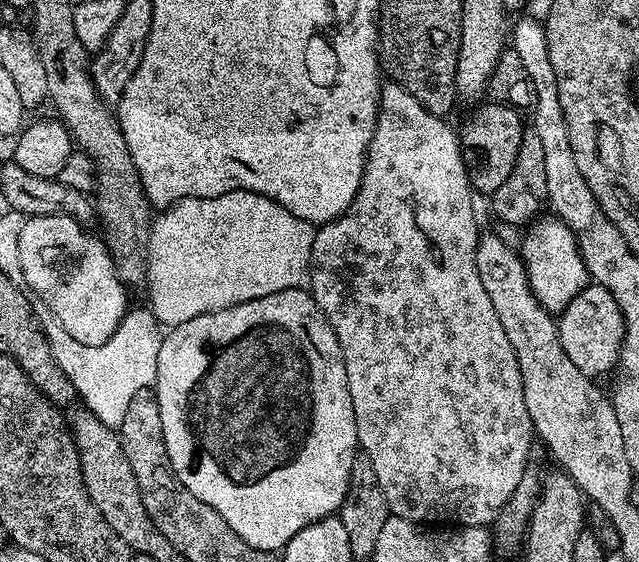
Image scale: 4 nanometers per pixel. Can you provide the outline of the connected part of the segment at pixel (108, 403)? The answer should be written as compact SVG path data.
M40 306L35 314L39 327L47 337L54 361L73 383L84 406L93 411L105 427L118 431L121 423L125 423L125 410L129 408L133 395L142 389L152 388L155 383L157 355L161 355L165 333L150 308L132 308L121 319L115 334L100 345L78 343L47 306Z

